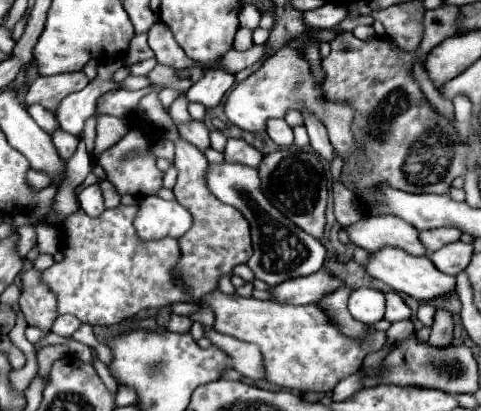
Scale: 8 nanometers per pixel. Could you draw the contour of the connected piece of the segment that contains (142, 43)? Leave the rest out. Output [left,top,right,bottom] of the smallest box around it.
[124,34,154,66]

